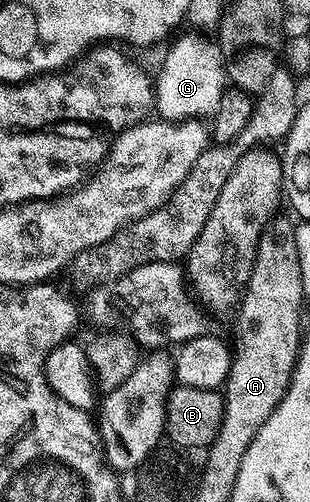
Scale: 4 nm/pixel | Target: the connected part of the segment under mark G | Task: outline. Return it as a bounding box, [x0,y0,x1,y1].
[154,33,227,123]

